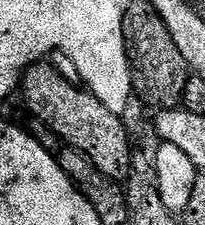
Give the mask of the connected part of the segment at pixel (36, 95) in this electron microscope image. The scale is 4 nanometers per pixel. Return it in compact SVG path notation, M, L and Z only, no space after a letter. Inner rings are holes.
M45 60L37 62L23 75L25 102L34 114L33 118L57 133L65 146L73 146L83 152L83 156L87 156L87 160L91 160L91 164L95 164L95 168L108 178L128 178L133 169L135 147L129 143L129 130L121 123L122 115L111 112L111 108L106 108L91 91L49 64Z

